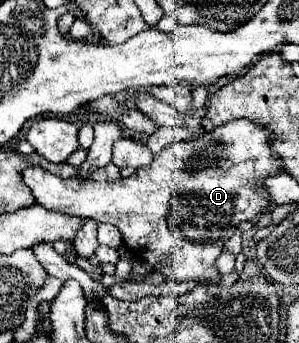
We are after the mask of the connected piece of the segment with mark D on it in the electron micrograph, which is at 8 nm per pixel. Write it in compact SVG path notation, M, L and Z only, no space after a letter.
M237 119L227 125L221 125L211 133L203 133L193 141L179 141L167 145L159 155L153 157L153 161L145 169L137 169L127 179L117 179L111 183L81 179L77 181L71 177L61 179L41 169L39 165L29 165L23 173L23 181L31 189L35 203L43 205L49 211L59 211L75 217L91 217L99 223L110 223L121 229L129 253L135 259L149 263L153 271L163 273L167 279L177 283L189 283L201 277L209 277L211 281L215 281L219 277L215 261L221 255L223 243L235 233L241 221L255 219L271 207L271 201L267 199L267 191L261 181L271 175L283 173L283 167L281 159L273 153L269 145L269 133L261 125Z

